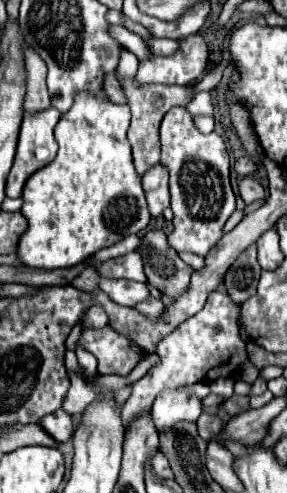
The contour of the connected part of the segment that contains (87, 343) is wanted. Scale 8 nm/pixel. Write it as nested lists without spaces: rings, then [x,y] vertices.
[[[110,325],[82,331],[76,345],[90,351],[98,359],[98,373],[102,375],[128,375],[138,365],[142,355],[142,349],[130,337],[118,333]]]

